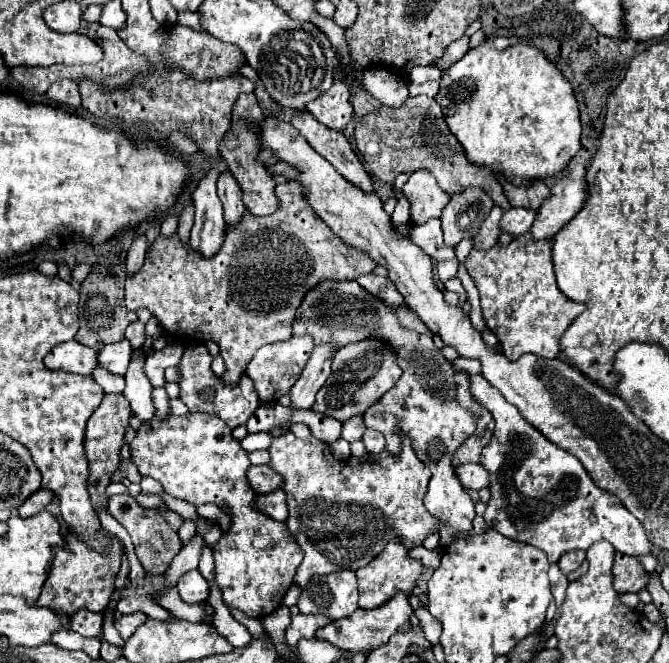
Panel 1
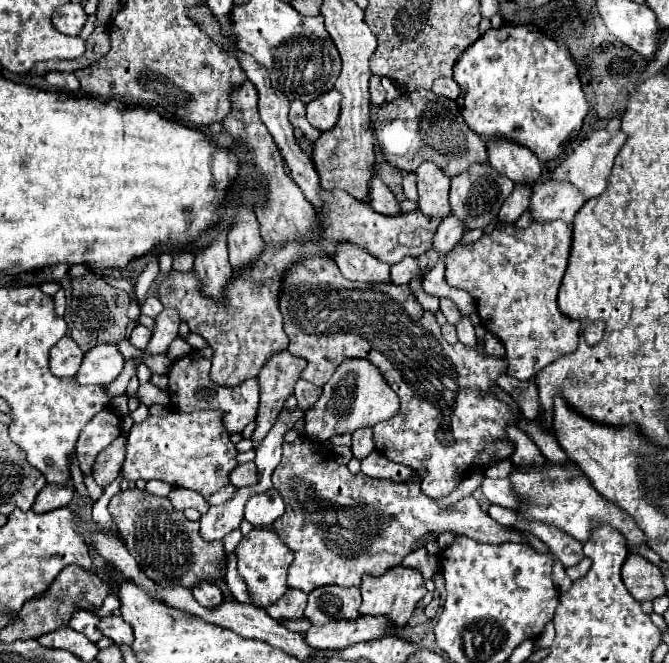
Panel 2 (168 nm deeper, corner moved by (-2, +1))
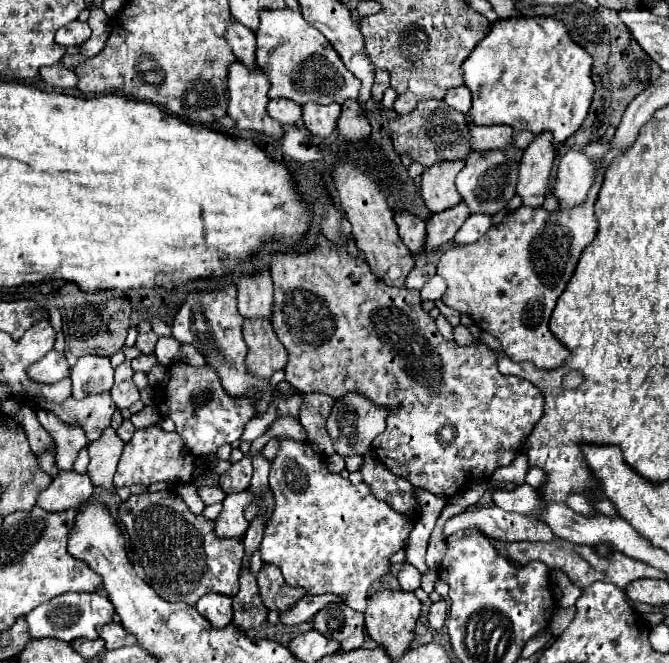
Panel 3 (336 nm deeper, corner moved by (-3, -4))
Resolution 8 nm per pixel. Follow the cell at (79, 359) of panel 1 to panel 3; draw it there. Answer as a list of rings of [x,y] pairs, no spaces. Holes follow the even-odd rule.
[[[48,352],[46,358],[34,362],[30,368],[28,368],[28,378],[34,380],[34,382],[40,382],[40,384],[54,384],[58,380],[62,380],[64,376],[68,376],[68,362],[66,362],[66,356],[60,356],[58,352]]]

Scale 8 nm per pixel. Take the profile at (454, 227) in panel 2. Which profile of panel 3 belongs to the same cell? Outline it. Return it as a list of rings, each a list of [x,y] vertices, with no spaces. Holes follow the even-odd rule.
[[[470,214],[470,218],[464,222],[464,226],[456,232],[454,242],[472,244],[478,238],[482,238],[488,232],[490,226],[492,226],[492,216],[490,214]]]

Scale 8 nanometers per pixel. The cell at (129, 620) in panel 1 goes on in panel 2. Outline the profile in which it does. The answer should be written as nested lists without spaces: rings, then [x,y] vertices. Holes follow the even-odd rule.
[[[117,615],[103,617],[103,619],[99,621],[99,629],[101,629],[101,633],[103,633],[105,637],[113,639],[115,645],[119,645],[119,643],[131,645],[131,641],[133,641],[133,629],[131,629],[131,625],[127,625],[127,623],[125,623],[121,617],[117,617]]]

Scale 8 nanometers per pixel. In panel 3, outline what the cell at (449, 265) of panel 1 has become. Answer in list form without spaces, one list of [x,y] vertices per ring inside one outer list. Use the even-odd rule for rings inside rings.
[[[610,127],[600,140],[583,149],[584,154],[598,164],[596,182],[590,188],[584,206],[556,212],[520,206],[500,224],[492,226],[484,238],[474,244],[454,244],[438,262],[438,274],[448,284],[440,300],[460,314],[468,314],[480,330],[498,338],[512,362],[532,362],[538,368],[554,370],[570,354],[570,350],[560,346],[548,330],[548,320],[558,296],[574,274],[580,254],[596,238],[598,222],[594,202],[604,175],[599,163],[609,150],[608,141],[614,136],[613,130]]]

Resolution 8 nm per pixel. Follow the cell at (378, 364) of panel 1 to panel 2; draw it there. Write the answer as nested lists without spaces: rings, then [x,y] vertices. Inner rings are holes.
[[[347,359],[323,385],[323,393],[305,413],[305,435],[313,441],[327,441],[333,435],[353,433],[359,427],[373,427],[399,411],[399,397],[383,381],[383,373],[367,359]]]

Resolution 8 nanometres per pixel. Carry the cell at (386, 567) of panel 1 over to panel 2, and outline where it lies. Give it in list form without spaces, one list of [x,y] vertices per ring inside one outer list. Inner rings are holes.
[[[397,565],[395,569],[387,569],[383,577],[363,577],[363,585],[361,585],[363,603],[359,607],[359,613],[361,615],[387,615],[395,625],[405,625],[415,609],[415,603],[427,593],[423,583],[425,579],[421,571],[413,567],[403,567],[403,565]]]

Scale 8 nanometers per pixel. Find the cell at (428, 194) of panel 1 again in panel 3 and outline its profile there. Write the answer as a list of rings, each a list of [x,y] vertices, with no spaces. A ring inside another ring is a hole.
[[[442,160],[426,168],[422,174],[422,198],[426,206],[436,214],[456,206],[462,198],[454,186],[456,174],[464,168],[464,160]]]

